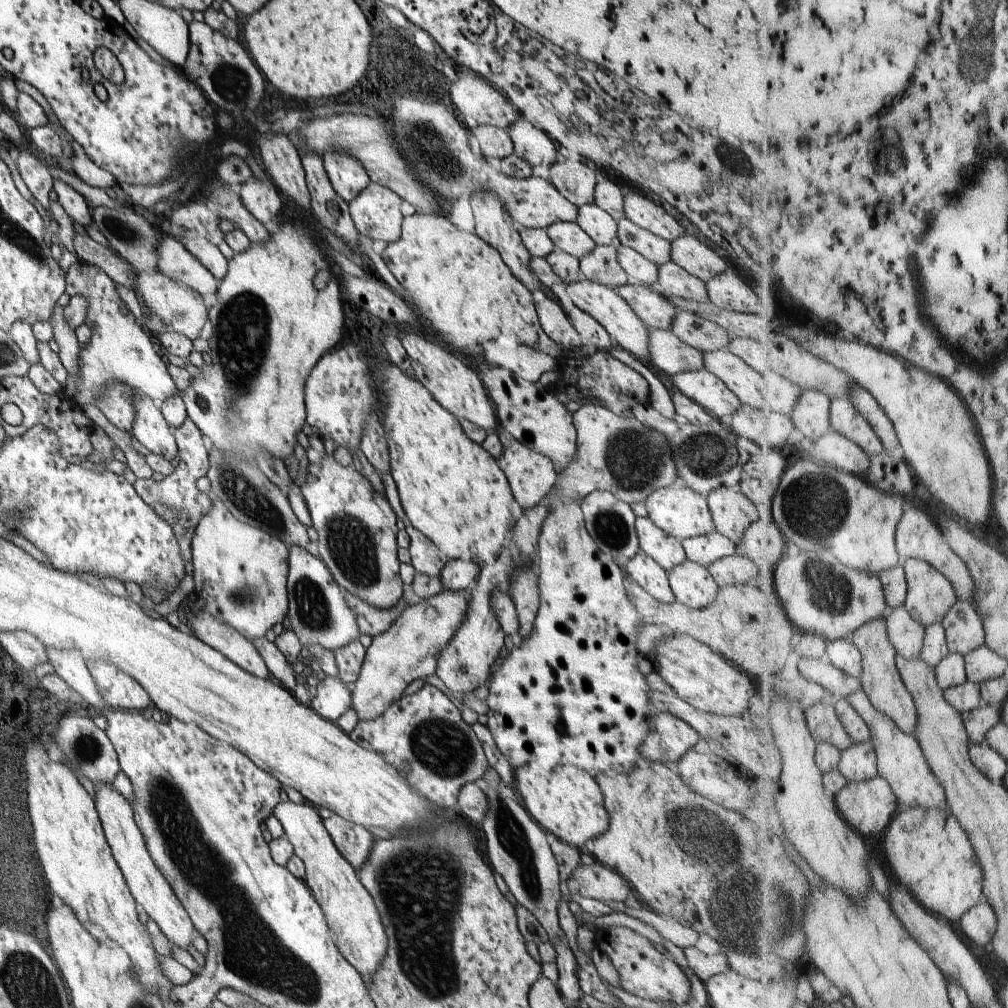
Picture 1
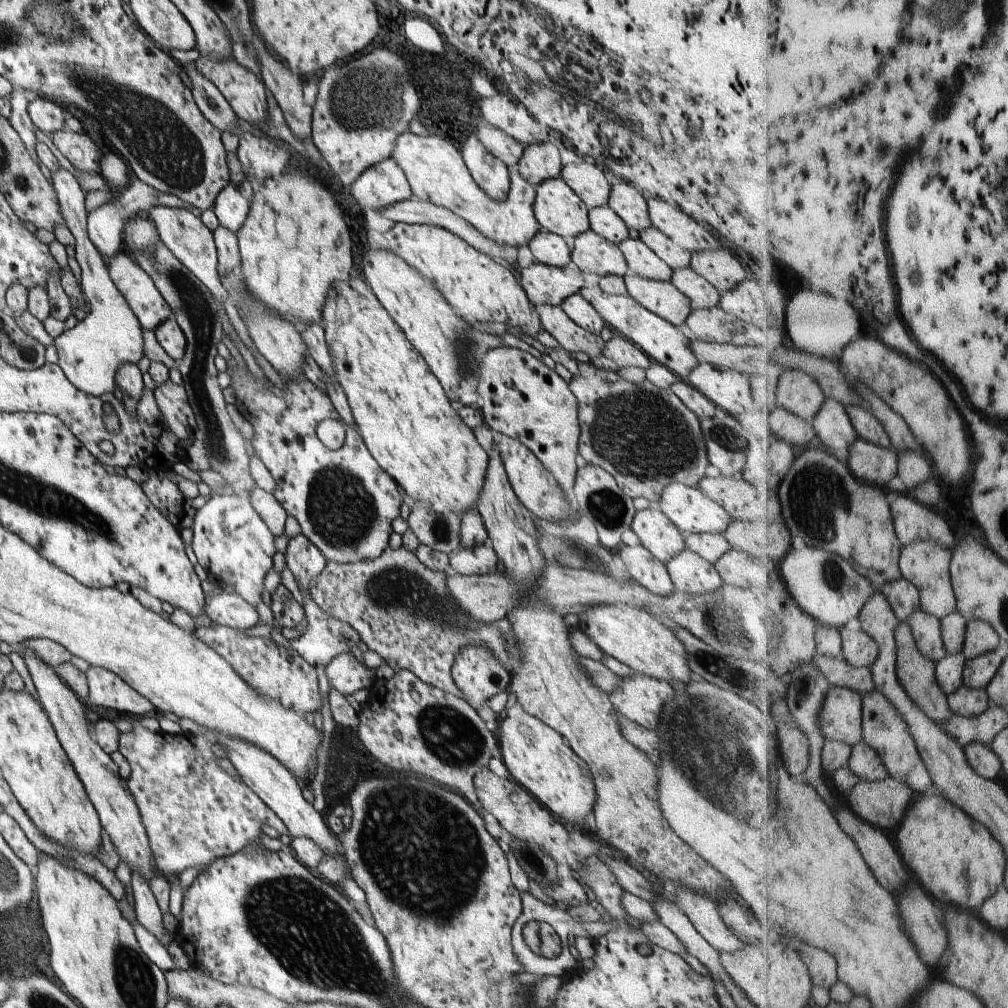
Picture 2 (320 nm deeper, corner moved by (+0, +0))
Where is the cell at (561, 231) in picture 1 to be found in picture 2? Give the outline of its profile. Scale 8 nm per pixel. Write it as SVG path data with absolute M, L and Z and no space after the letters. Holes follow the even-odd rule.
M588 229L575 236L571 260L584 274L623 277L630 273L619 245Z

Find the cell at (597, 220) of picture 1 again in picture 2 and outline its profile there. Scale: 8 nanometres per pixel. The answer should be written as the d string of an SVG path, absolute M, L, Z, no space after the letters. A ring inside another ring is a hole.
M602 205L589 209L589 223L591 230L606 238L607 241L619 245L629 237L627 224L610 208Z

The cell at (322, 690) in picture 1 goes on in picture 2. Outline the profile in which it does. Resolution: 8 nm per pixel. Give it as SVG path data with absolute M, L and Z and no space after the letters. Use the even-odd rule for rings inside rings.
M352 653L335 656L326 667L327 678L331 685L345 697L368 689L376 679L375 672L360 663Z

